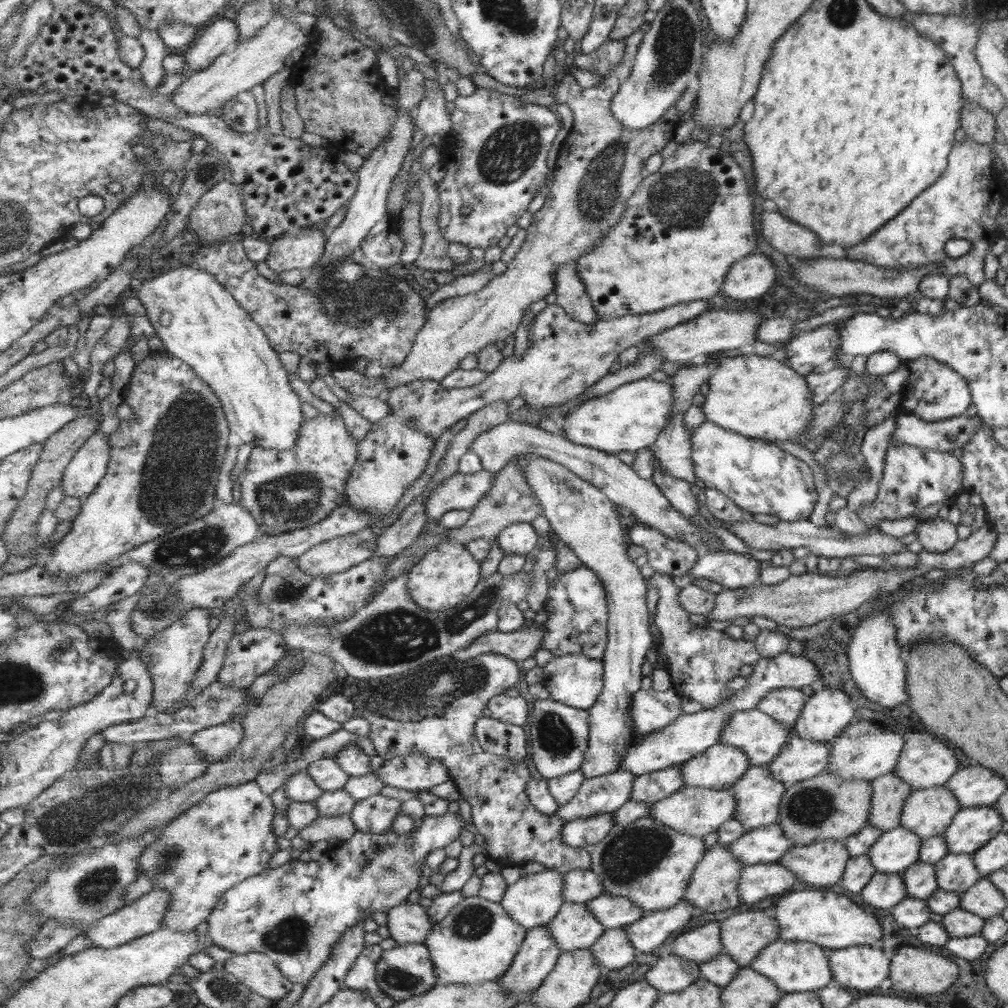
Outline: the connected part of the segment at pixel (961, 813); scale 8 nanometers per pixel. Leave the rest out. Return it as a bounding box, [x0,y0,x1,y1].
[941,805,1003,855]

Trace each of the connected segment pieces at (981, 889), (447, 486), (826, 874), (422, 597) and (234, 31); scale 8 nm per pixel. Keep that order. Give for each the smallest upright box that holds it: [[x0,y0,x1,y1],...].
[[957,877,1007,918],[428,469,498,521],[775,838,850,887],[409,539,482,611],[182,19,242,76]]

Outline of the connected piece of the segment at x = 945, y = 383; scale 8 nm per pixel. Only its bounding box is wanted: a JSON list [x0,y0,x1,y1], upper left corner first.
[859,357,971,428]

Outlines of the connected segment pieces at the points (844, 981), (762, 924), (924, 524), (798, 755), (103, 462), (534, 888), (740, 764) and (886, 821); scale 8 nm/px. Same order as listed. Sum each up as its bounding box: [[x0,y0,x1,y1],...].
[[827,945,889,992],[719,906,777,967],[913,517,957,554],[767,734,829,784],[61,431,111,500],[503,868,566,930],[683,743,750,789],[867,772,911,832]]

